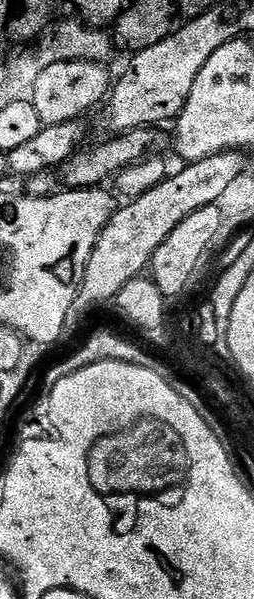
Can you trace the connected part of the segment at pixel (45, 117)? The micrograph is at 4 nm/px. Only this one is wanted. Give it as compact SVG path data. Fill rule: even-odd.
M78 59L75 61L56 61L47 66L42 73L32 78L33 94L31 100L35 111L39 111L42 126L58 125L84 118L97 104L104 102L111 92L111 77L100 61Z

